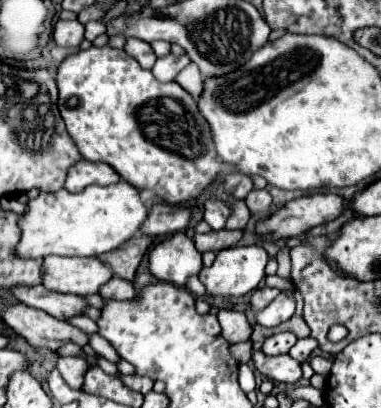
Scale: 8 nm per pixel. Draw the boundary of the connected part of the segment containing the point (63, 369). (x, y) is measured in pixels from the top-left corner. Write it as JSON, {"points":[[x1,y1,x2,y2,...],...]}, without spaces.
{"points":[[65,356,65,358,57,360,57,368,59,368,63,380,71,388,79,390,83,386,83,376,85,376,89,364,87,364,85,356]]}

